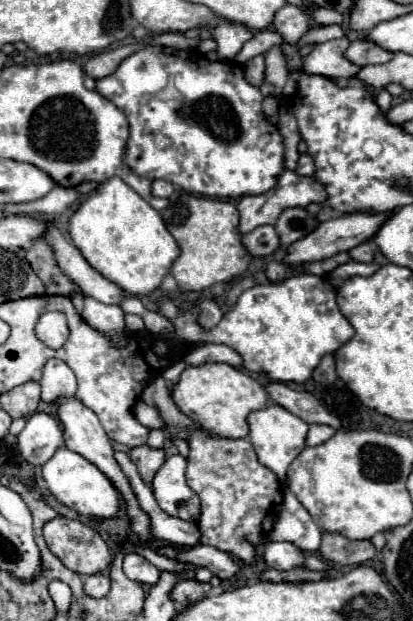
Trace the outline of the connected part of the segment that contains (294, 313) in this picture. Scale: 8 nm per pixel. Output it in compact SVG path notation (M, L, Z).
M301 273L295 277L289 277L281 283L265 283L265 285L255 285L247 291L241 293L241 297L237 299L235 307L231 311L227 311L223 315L223 319L219 321L217 327L213 327L211 331L203 331L197 325L197 309L191 309L187 313L181 313L179 307L173 303L173 299L169 297L159 297L157 299L157 311L167 317L173 325L175 325L175 337L173 343L225 343L227 347L235 349L241 359L243 359L243 367L251 373L259 373L259 375L267 375L271 381L277 383L305 383L313 369L317 367L319 359L327 353L335 353L341 345L345 345L351 337L353 337L353 325L341 315L337 301L335 301L335 287L327 281L321 279L317 275L309 275L309 273Z

